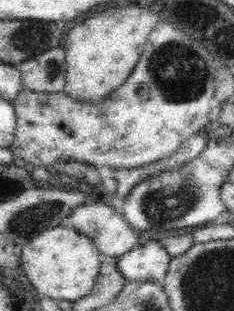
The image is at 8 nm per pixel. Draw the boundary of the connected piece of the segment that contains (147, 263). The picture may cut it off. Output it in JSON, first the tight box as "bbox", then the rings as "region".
{"bbox":[116,235,170,282],"region":[[[152,235],[146,245],[136,246],[117,258],[116,268],[124,276],[124,281],[156,282],[166,275],[170,261],[160,236]]]}

